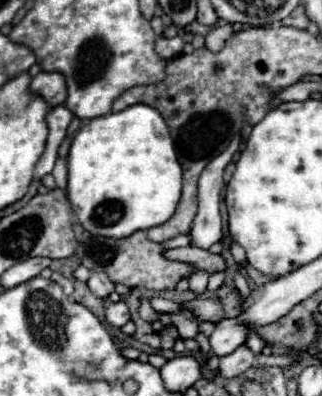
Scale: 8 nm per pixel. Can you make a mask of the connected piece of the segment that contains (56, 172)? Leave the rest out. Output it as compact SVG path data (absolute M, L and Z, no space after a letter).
M57 158L57 162L55 162L55 168L53 168L53 178L55 178L55 184L59 186L59 188L65 188L67 186L67 162L65 162L65 158Z

